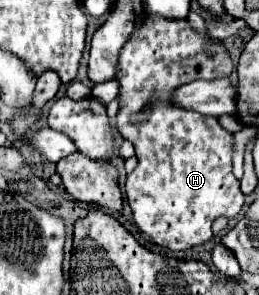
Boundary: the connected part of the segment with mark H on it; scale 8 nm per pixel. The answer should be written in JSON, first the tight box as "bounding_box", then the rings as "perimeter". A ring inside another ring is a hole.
{"bounding_box":[117,17,243,251],"perimeter":[[[147,17],[145,23],[133,33],[133,37],[129,39],[129,43],[121,49],[121,57],[119,57],[119,73],[117,73],[117,81],[121,85],[121,111],[117,115],[117,129],[119,133],[131,141],[135,145],[135,155],[139,159],[137,167],[127,175],[127,181],[125,181],[125,191],[127,191],[127,201],[129,201],[129,207],[131,207],[131,213],[133,213],[133,219],[137,223],[137,227],[157,245],[165,247],[165,249],[173,249],[173,251],[181,251],[181,249],[189,249],[189,247],[195,247],[195,245],[205,245],[207,241],[211,241],[213,233],[211,233],[211,223],[217,219],[217,217],[235,217],[241,207],[243,207],[243,193],[239,189],[239,181],[233,177],[231,173],[231,147],[233,147],[233,135],[229,131],[225,131],[219,123],[217,123],[217,117],[211,117],[211,115],[201,115],[201,113],[193,113],[193,111],[183,111],[179,107],[173,107],[171,105],[171,91],[179,85],[185,85],[185,83],[191,83],[195,79],[217,79],[217,77],[229,77],[233,69],[233,63],[229,59],[229,53],[227,49],[221,45],[221,41],[217,39],[205,39],[201,35],[197,35],[187,21],[171,21],[171,19],[161,19],[161,17]]]}

